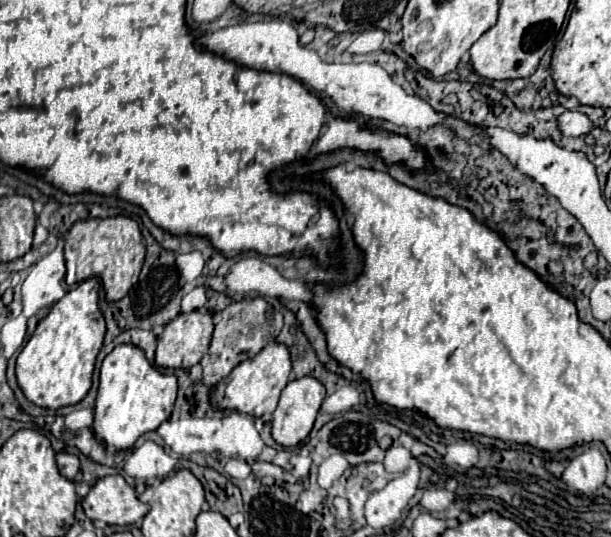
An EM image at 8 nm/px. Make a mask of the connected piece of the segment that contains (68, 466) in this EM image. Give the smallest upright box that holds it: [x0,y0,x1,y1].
[56,452,80,480]

